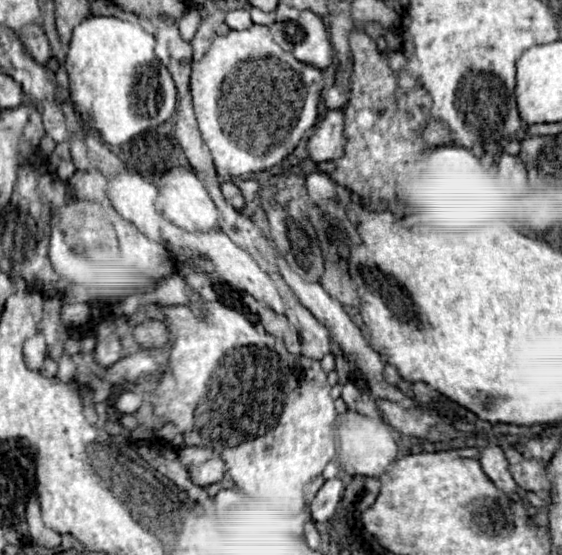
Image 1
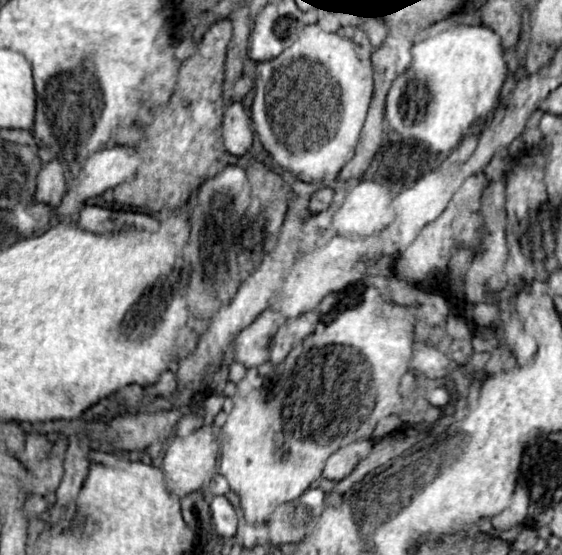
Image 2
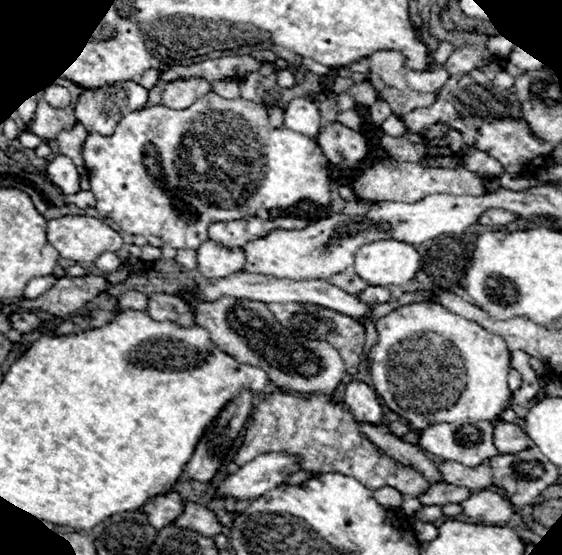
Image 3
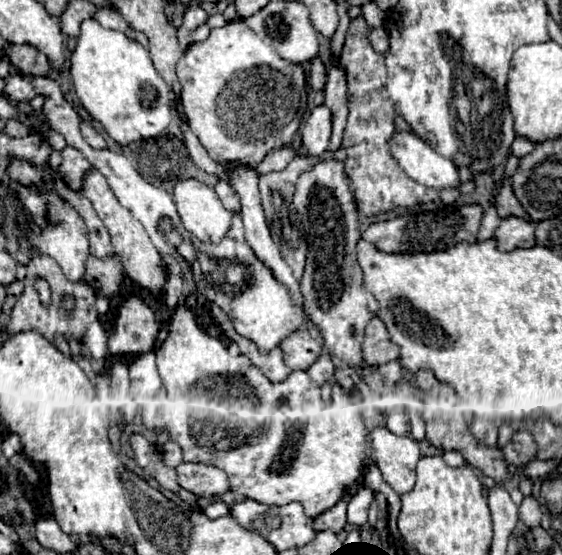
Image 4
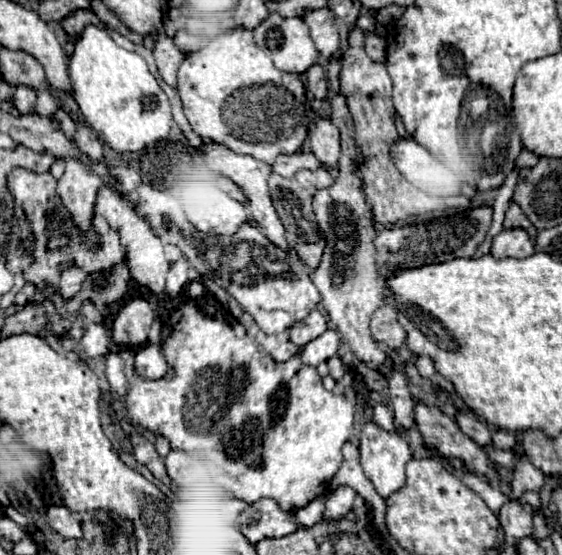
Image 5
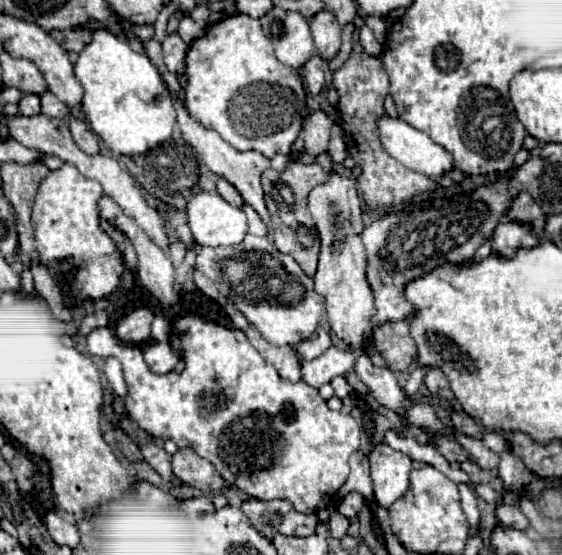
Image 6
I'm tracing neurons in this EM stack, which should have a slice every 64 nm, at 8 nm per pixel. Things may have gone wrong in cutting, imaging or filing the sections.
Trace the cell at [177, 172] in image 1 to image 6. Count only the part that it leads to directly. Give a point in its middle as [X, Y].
[214, 223]

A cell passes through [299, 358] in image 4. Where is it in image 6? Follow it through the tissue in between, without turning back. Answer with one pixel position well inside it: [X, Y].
[320, 343]

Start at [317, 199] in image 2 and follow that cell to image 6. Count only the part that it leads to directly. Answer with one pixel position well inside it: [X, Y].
[227, 191]

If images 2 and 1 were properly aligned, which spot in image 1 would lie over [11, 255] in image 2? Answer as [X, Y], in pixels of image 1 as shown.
[548, 257]

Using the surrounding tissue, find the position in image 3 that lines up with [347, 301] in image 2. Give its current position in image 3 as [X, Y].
[302, 211]

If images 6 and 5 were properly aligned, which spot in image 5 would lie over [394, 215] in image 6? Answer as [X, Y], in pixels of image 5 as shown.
[398, 226]

